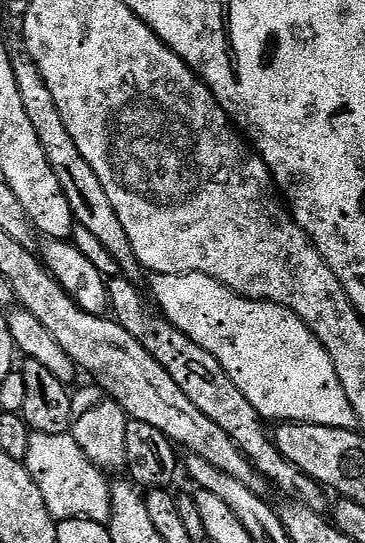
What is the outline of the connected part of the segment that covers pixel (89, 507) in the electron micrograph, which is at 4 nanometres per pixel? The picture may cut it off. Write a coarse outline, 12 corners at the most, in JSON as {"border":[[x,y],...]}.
{"border":[[33,433],[23,464],[60,522],[110,520],[111,485],[69,433]]}

